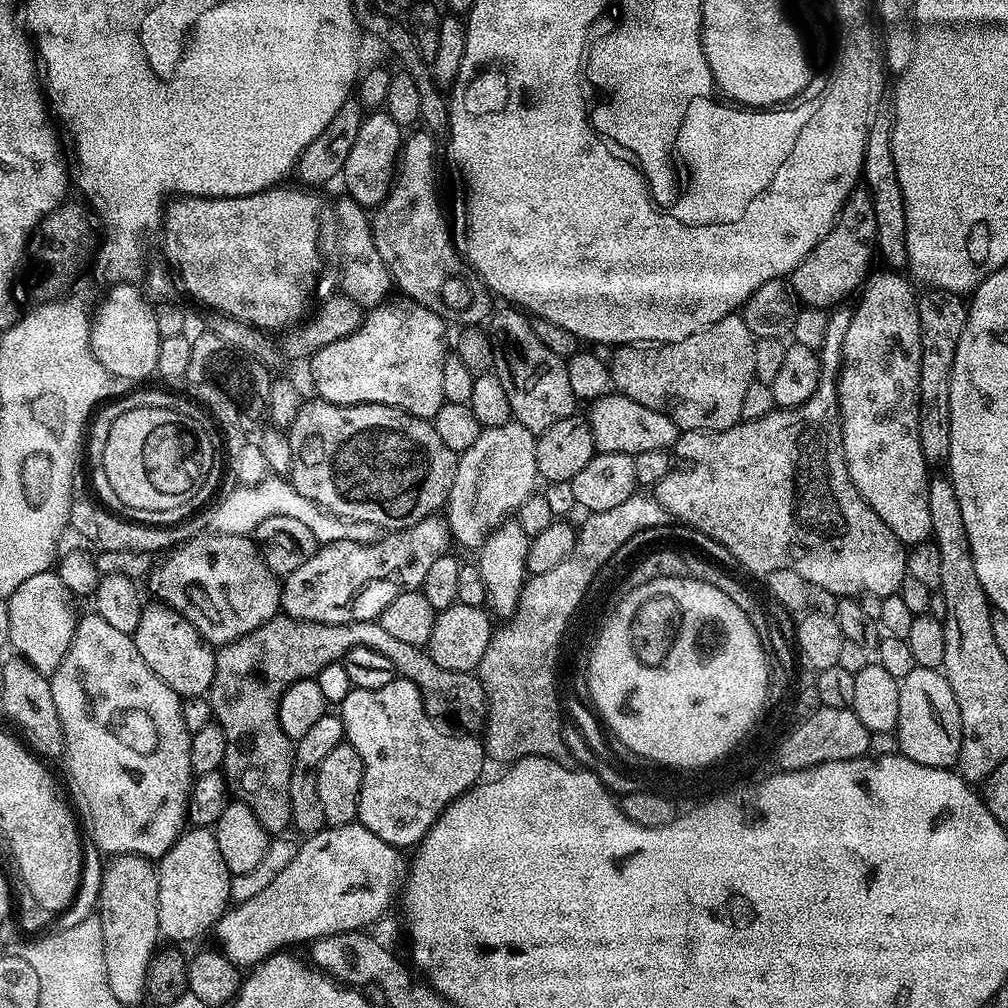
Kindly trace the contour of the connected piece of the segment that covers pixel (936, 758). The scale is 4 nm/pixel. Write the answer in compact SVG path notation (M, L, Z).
M916 667L900 681L895 734L900 747L899 755L922 762L922 766L952 770L959 765L962 718L954 690L950 690L950 682L944 677L943 671Z

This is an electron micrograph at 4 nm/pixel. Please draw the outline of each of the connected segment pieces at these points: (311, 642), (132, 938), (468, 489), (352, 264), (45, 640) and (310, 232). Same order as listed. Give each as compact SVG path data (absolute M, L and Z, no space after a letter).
M278 614L270 622L258 626L258 630L223 645L216 652L214 682L206 693L215 723L220 724L226 734L226 758L222 771L224 779L228 781L229 793L239 803L250 806L250 810L254 810L254 818L258 818L258 822L262 822L262 826L270 834L284 834L292 828L290 774L294 741L288 737L286 730L282 730L278 722L278 706L282 694L294 682L316 678L324 667L336 661L343 661L344 655L354 646L370 646L386 654L386 658L394 662L397 673L403 679L414 682L414 686L418 686L424 699L424 709L429 714L435 713L436 704L444 704L445 710L460 722L483 725L488 719L484 684L479 678L472 672L442 669L421 645L393 638L392 635L386 634L386 630L382 630L382 626L376 620L353 624L319 624Z
M125 854L115 857L105 867L102 878L98 915L102 922L106 974L110 982L110 990L114 990L114 996L118 998L118 1002L122 1002L126 1006L132 1006L140 999L142 1001L145 999L144 983L148 977L148 964L157 951L158 943L156 944L156 940L161 939L160 927L158 926L158 878L156 873L157 869L151 859Z
M513 420L505 426L488 427L481 429L477 441L469 450L457 457L454 486L448 495L445 515L448 522L449 535L456 541L472 550L478 550L485 539L505 523L512 515L519 511L538 486L539 472L537 470L537 444L535 431L527 423L520 424Z
M343 198L336 204L336 240L340 243L340 284L343 295L350 297L363 310L380 307L394 292L394 283L390 270L378 254L372 233L372 221L369 213L359 202Z
M52 570L34 574L34 578L26 578L26 582L22 582L22 586L18 586L18 590L7 597L7 601L11 647L20 651L17 653L31 668L37 668L45 674L55 672L68 652L78 619L78 612L72 609L74 597L66 590L66 586L62 586L62 578Z
M277 186L267 188L258 194L245 196L189 196L175 199L164 213L162 237L164 236L164 256L168 264L180 275L180 284L201 304L208 308L209 313L220 313L236 319L238 322L249 324L263 330L272 328L288 328L295 320L305 319L304 311L308 308L308 299L316 288L316 279L320 276L320 200L313 189L308 186L302 188L284 188Z

